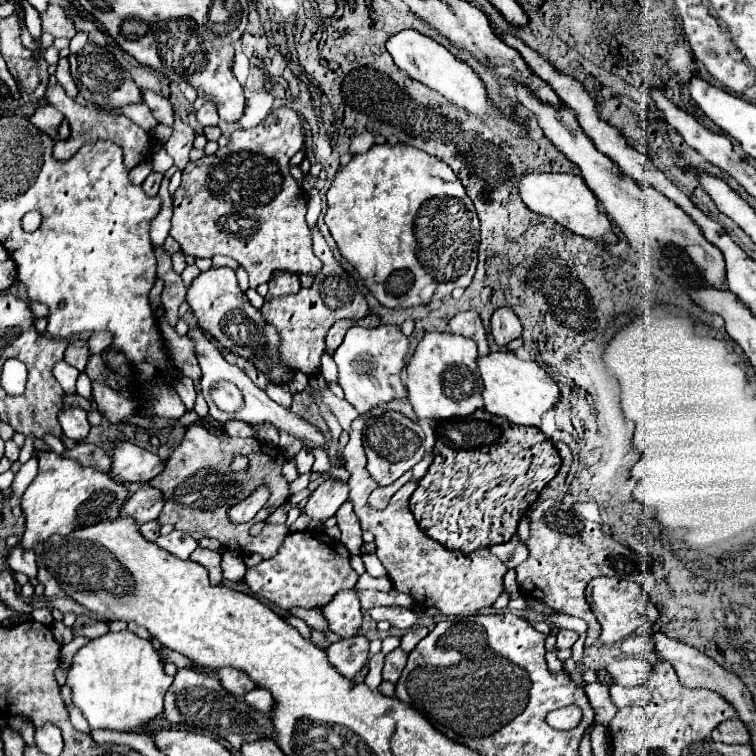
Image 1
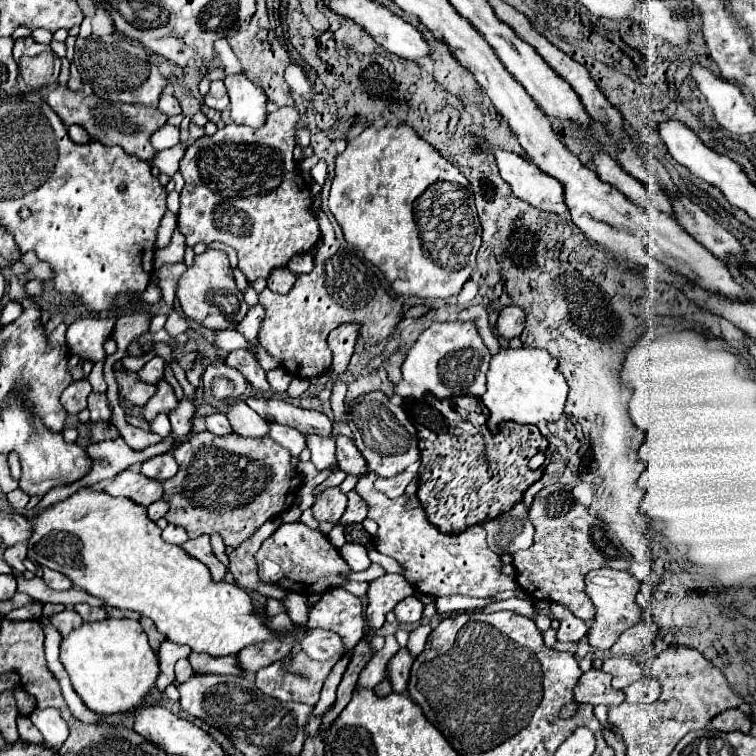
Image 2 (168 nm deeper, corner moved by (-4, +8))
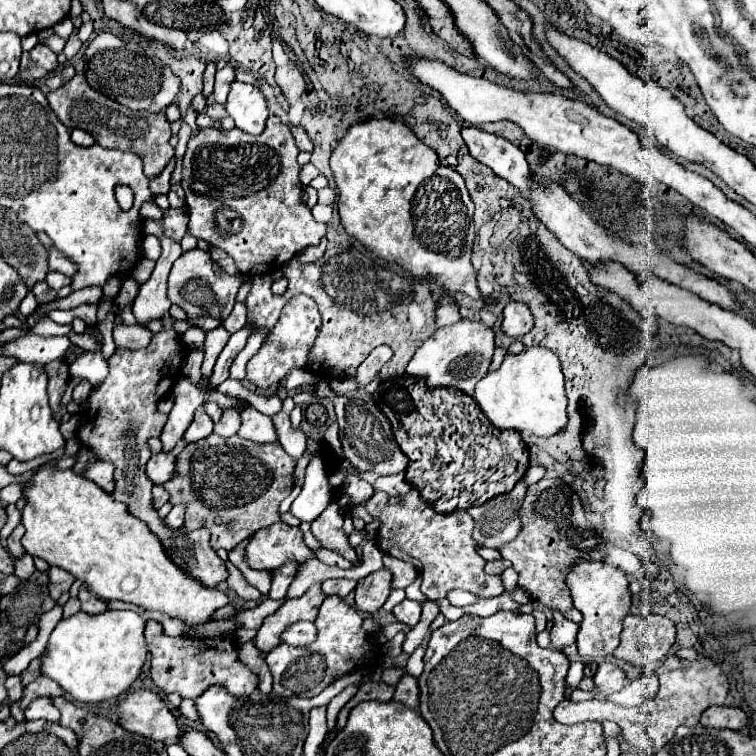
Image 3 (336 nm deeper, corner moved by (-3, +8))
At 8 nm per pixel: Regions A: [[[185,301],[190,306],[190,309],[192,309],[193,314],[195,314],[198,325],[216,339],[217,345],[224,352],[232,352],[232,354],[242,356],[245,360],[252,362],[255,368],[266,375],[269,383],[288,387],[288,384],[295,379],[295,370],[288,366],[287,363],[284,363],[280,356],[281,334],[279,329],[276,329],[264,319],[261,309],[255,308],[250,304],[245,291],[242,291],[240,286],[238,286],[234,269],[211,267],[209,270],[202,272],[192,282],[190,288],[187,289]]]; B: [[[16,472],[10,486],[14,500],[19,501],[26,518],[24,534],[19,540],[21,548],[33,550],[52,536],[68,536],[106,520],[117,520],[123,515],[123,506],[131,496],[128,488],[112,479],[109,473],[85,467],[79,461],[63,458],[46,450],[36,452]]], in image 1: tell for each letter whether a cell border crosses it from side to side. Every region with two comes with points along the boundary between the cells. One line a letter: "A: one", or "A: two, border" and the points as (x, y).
A: one
B: two, border (34, 456), (37, 460), (37, 473), (25, 488), (19, 500)

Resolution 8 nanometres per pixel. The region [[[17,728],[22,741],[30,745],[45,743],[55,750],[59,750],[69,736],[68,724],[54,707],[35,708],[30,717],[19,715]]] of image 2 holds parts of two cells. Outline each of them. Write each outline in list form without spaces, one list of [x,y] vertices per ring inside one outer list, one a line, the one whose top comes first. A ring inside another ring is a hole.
[[[35,708],[30,714],[30,720],[40,730],[45,745],[50,749],[59,750],[68,739],[68,724],[56,708]]]
[[[19,715],[17,717],[17,728],[22,741],[30,743],[30,745],[44,743],[40,730],[34,726],[30,717]]]

